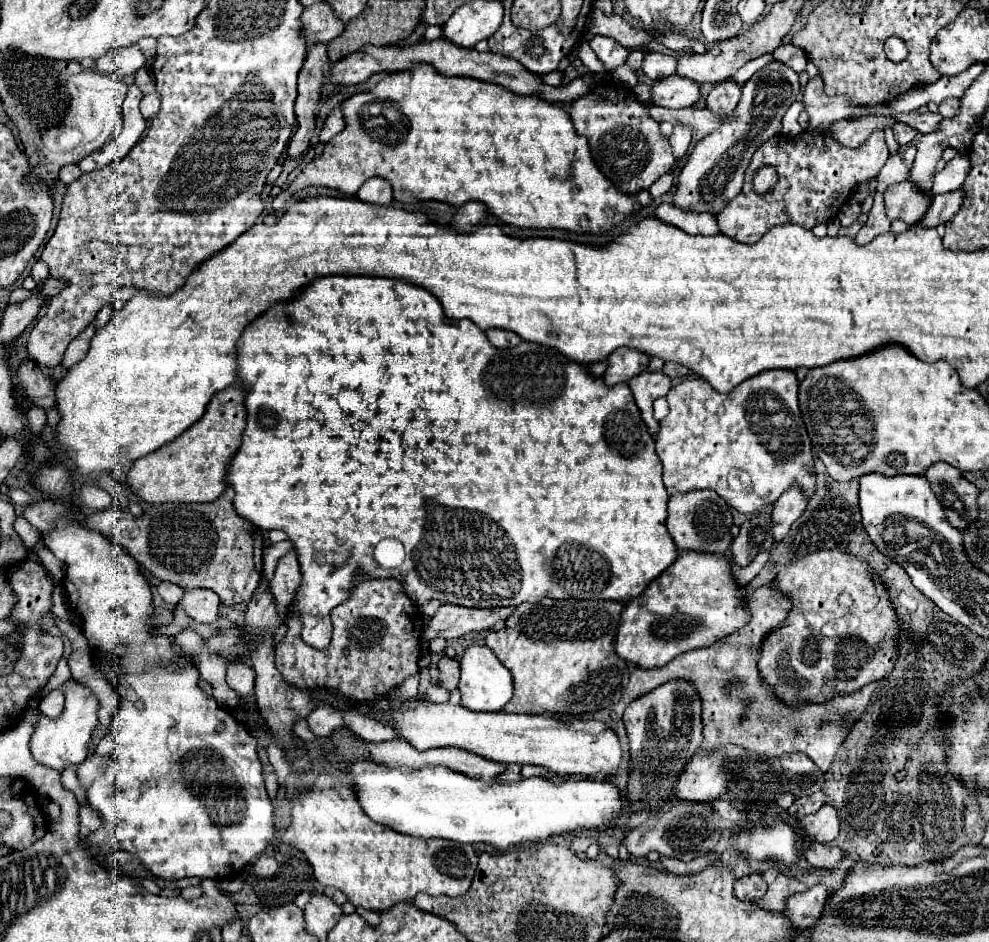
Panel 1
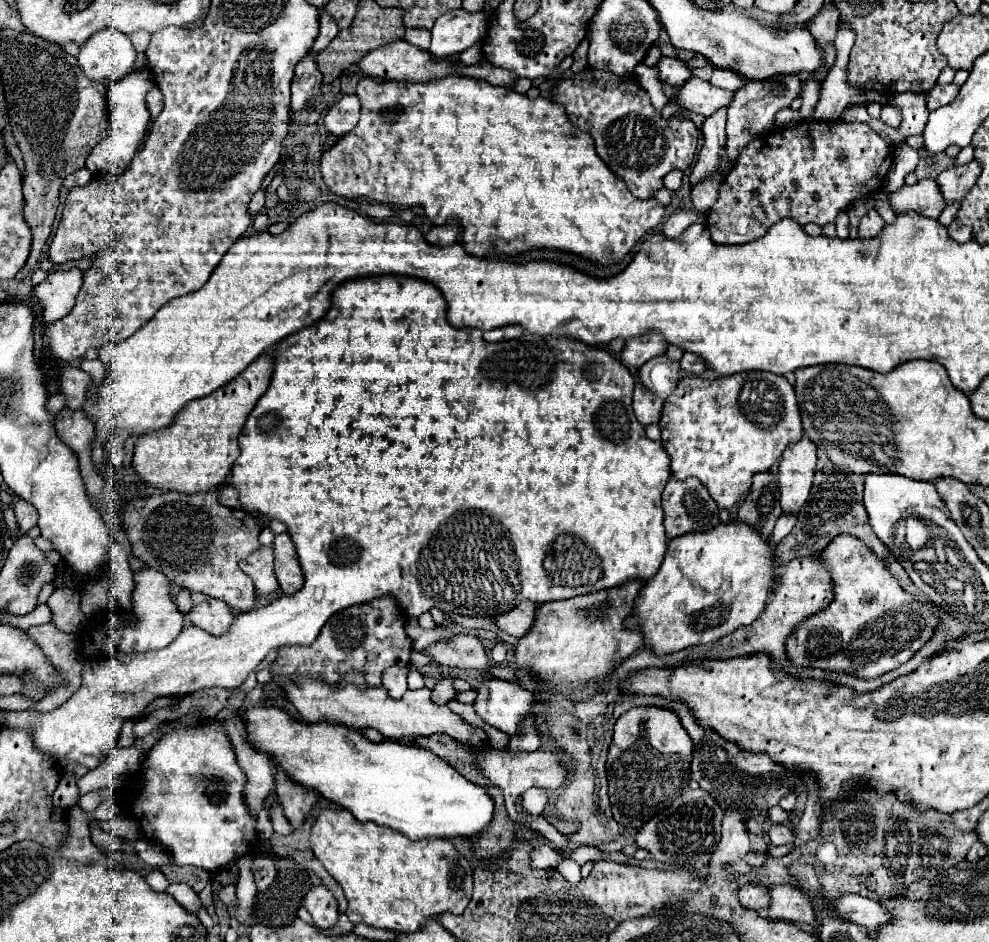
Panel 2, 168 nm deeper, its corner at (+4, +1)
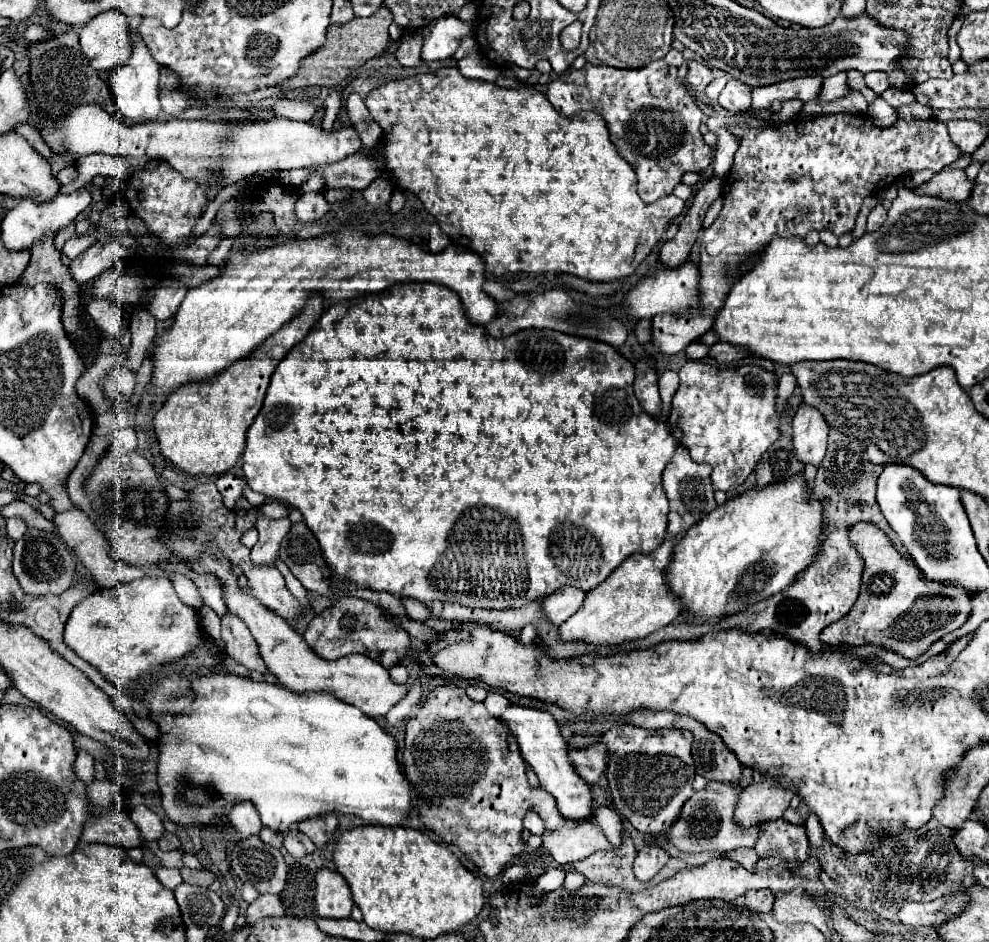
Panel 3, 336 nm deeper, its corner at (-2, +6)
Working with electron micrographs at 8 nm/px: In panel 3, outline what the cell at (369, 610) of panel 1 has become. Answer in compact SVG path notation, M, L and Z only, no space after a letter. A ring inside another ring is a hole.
M344 597L330 609L316 615L306 629L306 643L322 657L322 659L338 659L350 653L364 653L366 657L382 663L386 669L398 663L400 657L406 655L410 647L410 637L404 629L390 623L382 615L382 607L362 601L358 597Z

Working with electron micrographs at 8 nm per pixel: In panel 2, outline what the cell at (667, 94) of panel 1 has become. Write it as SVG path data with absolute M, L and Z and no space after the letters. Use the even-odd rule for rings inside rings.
M690 78L684 82L684 86L678 86L676 94L672 96L672 102L676 102L680 108L702 116L714 114L718 108L728 106L730 100L732 92L716 88L702 78Z

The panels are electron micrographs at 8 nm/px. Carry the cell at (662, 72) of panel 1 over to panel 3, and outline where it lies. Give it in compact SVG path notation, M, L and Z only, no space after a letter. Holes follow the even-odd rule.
M688 61L688 75L686 75L686 87L692 91L692 93L700 93L706 89L706 85L710 85L714 81L714 75L712 71L698 63L698 61Z

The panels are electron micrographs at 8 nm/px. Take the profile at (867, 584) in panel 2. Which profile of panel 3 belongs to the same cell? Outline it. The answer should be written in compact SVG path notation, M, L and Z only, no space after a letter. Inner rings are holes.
M856 523L850 529L850 537L866 563L862 589L850 613L822 631L820 637L828 647L858 647L874 643L892 649L902 657L916 659L926 653L934 641L968 621L972 613L972 593L966 593L960 585L946 585L922 577L922 571L916 569L910 557L898 553L888 535L874 523Z

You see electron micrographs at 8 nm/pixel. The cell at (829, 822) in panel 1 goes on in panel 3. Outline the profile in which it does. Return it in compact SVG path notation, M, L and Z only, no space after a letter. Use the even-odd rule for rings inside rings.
M710 781L706 789L696 791L684 805L680 819L670 827L668 841L682 853L726 853L738 847L754 847L758 841L756 827L740 827L736 825L734 809L738 805L742 785L726 785L718 781Z

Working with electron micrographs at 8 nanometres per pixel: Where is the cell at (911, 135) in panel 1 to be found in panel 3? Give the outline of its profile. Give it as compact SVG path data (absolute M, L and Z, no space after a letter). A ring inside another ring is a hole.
M896 87L886 89L880 97L882 97L888 105L892 105L892 107L900 107L900 105L910 105L910 103L914 103L914 93L912 93L912 91L904 91L904 89L896 89Z

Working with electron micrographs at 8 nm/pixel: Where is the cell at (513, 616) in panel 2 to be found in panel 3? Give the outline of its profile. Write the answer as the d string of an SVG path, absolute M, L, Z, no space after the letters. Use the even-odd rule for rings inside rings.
M560 587L556 593L542 599L542 609L554 625L562 625L562 621L566 621L582 607L584 599L586 591L574 587Z

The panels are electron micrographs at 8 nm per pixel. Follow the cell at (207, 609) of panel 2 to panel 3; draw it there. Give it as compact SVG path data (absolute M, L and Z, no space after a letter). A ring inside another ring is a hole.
M226 613L222 617L222 639L226 641L226 655L230 659L234 659L236 663L244 665L250 671L270 675L270 671L266 669L266 663L258 653L258 645L250 629L246 629L246 623L234 617L232 613Z

